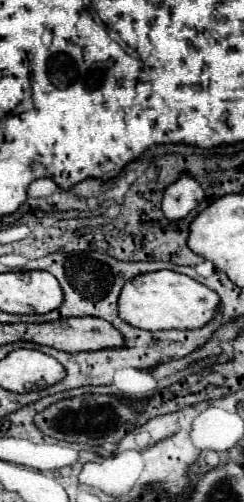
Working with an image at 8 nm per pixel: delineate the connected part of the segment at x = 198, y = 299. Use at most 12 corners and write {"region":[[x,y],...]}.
{"region":[[173,272],[125,282],[119,318],[141,330],[207,324],[219,296]]}

